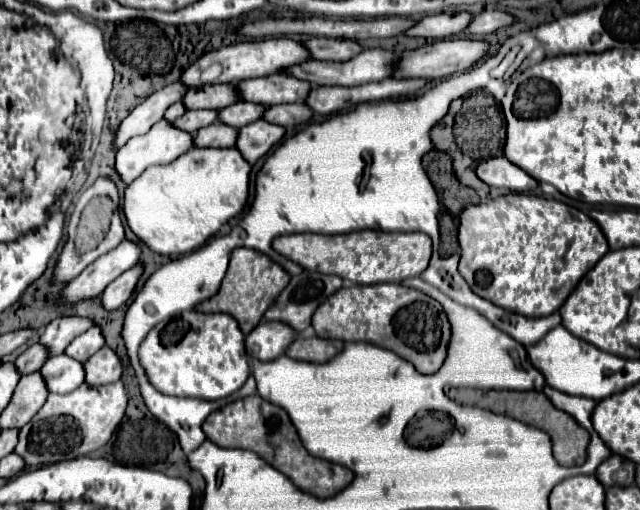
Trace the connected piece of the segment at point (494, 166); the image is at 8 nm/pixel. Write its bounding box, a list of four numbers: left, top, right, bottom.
[477,158,537,192]

